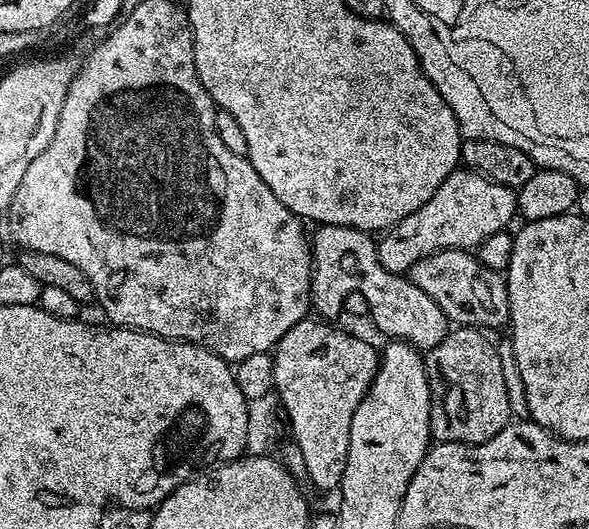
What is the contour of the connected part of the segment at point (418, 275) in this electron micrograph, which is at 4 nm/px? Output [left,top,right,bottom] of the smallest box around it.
[409,250,509,328]

